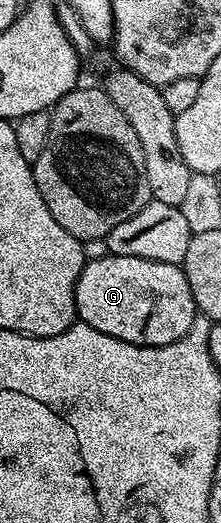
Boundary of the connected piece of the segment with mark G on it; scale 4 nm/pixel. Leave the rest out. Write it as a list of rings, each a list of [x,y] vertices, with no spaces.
[[[107,253],[106,257],[100,260],[89,260],[86,265],[82,267],[80,276],[74,285],[74,305],[72,310],[73,313],[78,313],[78,315],[76,315],[77,321],[96,328],[96,332],[104,332],[108,336],[116,336],[116,340],[124,340],[128,344],[136,344],[137,346],[163,346],[164,344],[172,344],[176,340],[183,338],[186,333],[189,332],[196,317],[192,289],[190,289],[188,280],[185,278],[185,272],[182,266],[164,264],[156,260],[144,260],[136,256],[116,256],[112,253]]]

